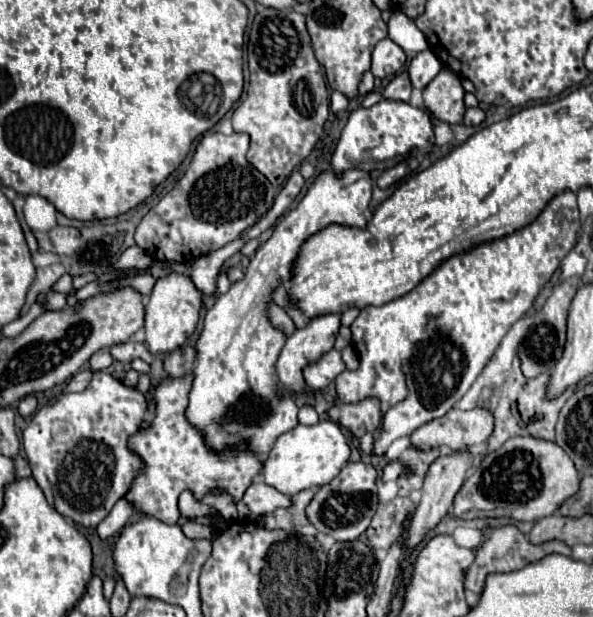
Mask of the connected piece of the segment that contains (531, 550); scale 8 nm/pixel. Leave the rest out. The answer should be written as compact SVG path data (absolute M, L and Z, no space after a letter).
M509 525L509 527L499 527L499 529L485 529L485 533L489 535L487 543L483 543L477 553L475 553L475 563L469 567L467 571L467 577L465 577L465 589L481 595L481 591L485 589L485 579L487 575L491 573L509 573L509 571L515 571L515 569L521 569L525 567L527 563L535 563L551 553L559 553L559 555L571 555L571 549L561 543L561 541L547 541L543 545L533 545L527 541L525 535L519 533L519 529L515 525Z

